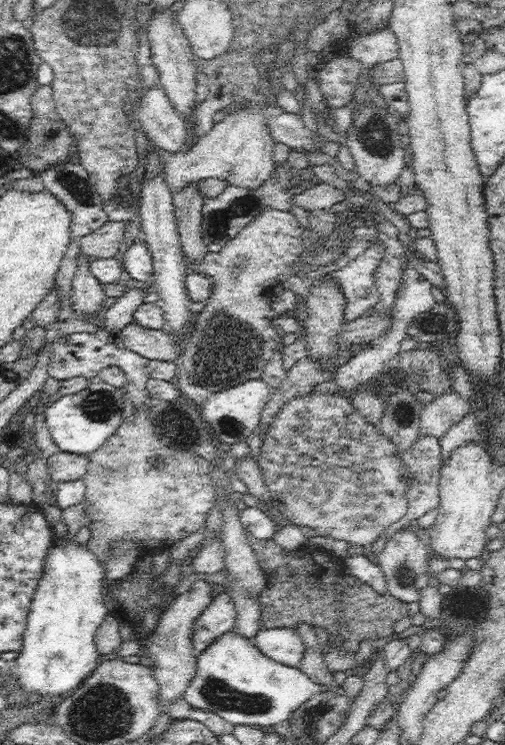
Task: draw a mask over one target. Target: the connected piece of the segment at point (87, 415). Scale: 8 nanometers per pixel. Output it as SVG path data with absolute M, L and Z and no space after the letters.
M97 377L90 379L88 387L77 394L56 396L45 410L50 435L60 451L86 454L98 450L123 424L122 393Z

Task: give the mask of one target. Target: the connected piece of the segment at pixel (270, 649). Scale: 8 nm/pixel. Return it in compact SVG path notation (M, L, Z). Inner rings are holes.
M261 628L252 640L262 654L291 667L297 667L304 655L304 641L294 628Z

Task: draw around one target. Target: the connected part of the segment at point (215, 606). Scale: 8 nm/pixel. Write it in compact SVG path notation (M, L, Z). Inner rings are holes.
M220 589L212 602L198 616L192 630L193 654L207 650L222 634L233 630L236 609L229 592Z

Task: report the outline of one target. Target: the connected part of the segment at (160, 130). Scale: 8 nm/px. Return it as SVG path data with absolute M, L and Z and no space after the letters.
M156 82L139 98L135 114L153 146L171 154L180 151L189 129L160 83Z

